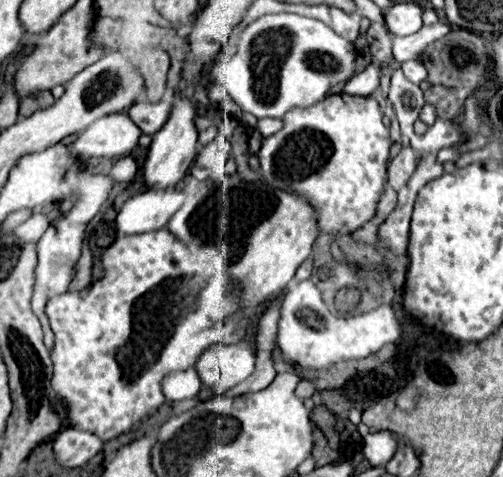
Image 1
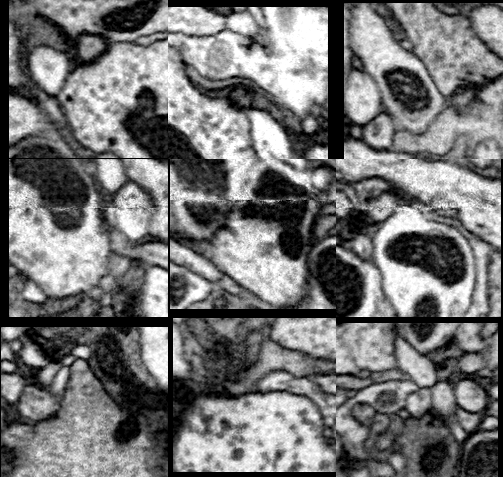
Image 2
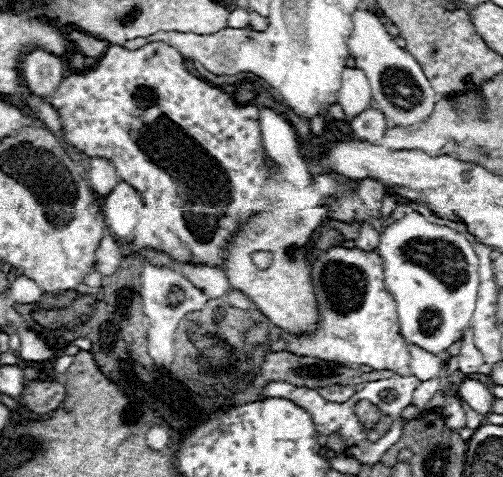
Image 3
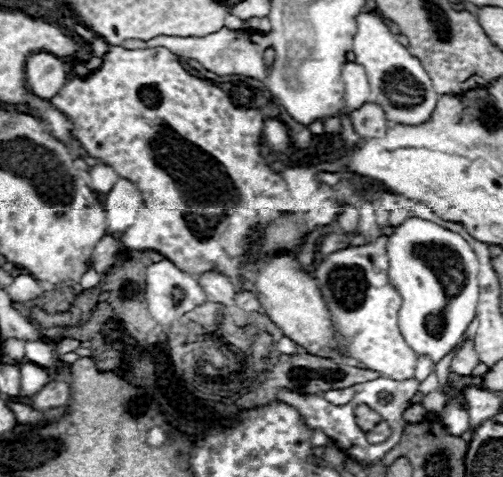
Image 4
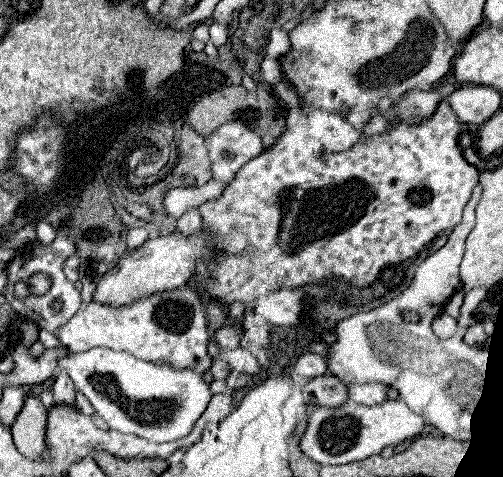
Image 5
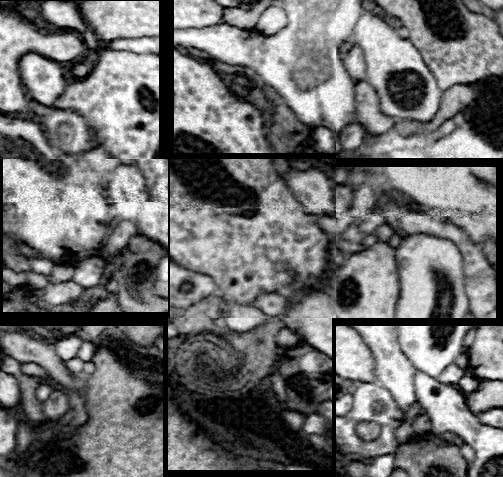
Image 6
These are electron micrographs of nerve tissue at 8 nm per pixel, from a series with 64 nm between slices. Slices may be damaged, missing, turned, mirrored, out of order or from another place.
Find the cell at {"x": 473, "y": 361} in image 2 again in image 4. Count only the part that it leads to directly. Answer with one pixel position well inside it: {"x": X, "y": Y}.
{"x": 466, "y": 360}

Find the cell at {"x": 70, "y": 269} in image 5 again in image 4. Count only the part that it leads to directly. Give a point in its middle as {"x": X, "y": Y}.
{"x": 337, "y": 397}

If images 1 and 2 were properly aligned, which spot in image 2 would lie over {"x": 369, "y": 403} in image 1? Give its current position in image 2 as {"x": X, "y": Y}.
{"x": 91, "y": 369}

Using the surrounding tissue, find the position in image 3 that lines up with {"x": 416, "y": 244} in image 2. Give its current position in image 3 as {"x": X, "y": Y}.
{"x": 419, "y": 245}

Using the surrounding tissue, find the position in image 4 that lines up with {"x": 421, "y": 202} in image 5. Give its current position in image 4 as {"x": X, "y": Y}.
{"x": 158, "y": 92}

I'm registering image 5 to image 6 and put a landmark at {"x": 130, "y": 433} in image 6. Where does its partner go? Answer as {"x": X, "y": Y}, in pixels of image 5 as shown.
{"x": 116, "y": 65}

